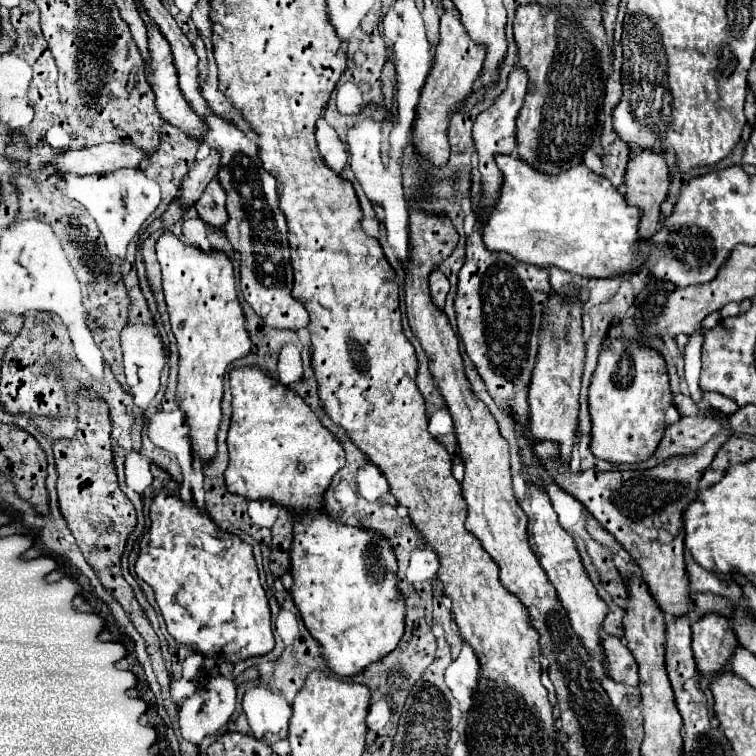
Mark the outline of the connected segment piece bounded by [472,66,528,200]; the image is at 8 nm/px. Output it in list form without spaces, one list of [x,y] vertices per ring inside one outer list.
[[[514,66],[514,70],[508,76],[506,90],[494,100],[494,104],[490,108],[480,112],[476,122],[474,122],[472,136],[474,136],[474,146],[478,152],[478,160],[480,160],[478,168],[480,168],[480,174],[484,180],[484,192],[488,192],[488,200],[492,200],[492,196],[496,196],[496,192],[500,188],[500,170],[496,168],[496,164],[492,164],[492,156],[496,152],[510,154],[512,148],[516,146],[516,118],[518,118],[518,112],[524,104],[526,84],[528,84],[528,72],[520,66]]]

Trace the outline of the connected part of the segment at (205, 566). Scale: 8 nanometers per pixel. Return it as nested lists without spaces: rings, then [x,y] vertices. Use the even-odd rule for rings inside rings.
[[[158,492],[154,496],[150,506],[150,528],[146,530],[140,542],[136,574],[138,578],[142,578],[146,584],[152,586],[166,628],[178,644],[188,644],[202,656],[218,658],[232,664],[252,656],[264,656],[274,648],[268,598],[260,584],[252,546],[242,542],[234,534],[224,534],[222,530],[218,530],[216,524],[196,506],[188,506],[180,498],[174,498],[164,492]],[[202,534],[210,534],[214,538],[230,538],[230,546],[220,554],[210,554],[202,548],[202,538],[200,538]]]

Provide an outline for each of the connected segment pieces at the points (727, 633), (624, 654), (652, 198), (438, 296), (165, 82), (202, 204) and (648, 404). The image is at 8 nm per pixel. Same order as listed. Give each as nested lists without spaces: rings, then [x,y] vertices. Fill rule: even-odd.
[[[706,614],[692,624],[692,652],[700,674],[722,670],[736,648],[738,640],[728,618]]]
[[[614,636],[604,638],[604,650],[608,656],[608,676],[616,682],[628,684],[632,688],[638,686],[638,664],[630,650]]]
[[[640,152],[628,162],[626,180],[624,180],[624,190],[626,190],[624,198],[626,198],[626,204],[632,204],[642,212],[638,232],[644,240],[650,240],[660,228],[660,204],[668,196],[668,186],[670,186],[670,174],[668,174],[668,164],[664,156],[654,152]]]
[[[436,268],[432,274],[430,274],[430,292],[432,292],[432,298],[436,300],[436,304],[440,308],[444,308],[444,300],[448,296],[448,290],[450,290],[450,282],[448,278]]]
[[[140,8],[140,14],[144,16],[144,20],[148,20],[148,36],[150,36],[150,54],[152,54],[152,60],[150,60],[150,66],[146,70],[146,78],[156,94],[156,108],[158,112],[162,114],[162,118],[166,118],[170,124],[174,124],[176,128],[184,130],[186,134],[194,136],[196,140],[202,142],[204,138],[204,122],[192,112],[192,108],[188,106],[188,102],[184,100],[180,88],[178,88],[178,76],[176,76],[176,68],[174,68],[174,62],[172,62],[172,52],[170,52],[170,46],[168,42],[164,40],[164,36],[160,36],[160,30],[152,24],[152,20],[146,16],[146,12]]]
[[[212,178],[208,182],[208,186],[204,188],[200,200],[194,204],[194,208],[198,210],[198,216],[206,224],[210,224],[214,228],[222,228],[224,220],[228,218],[226,216],[226,208],[224,208],[224,200],[226,200],[226,192],[220,186],[220,180]]]
[[[616,338],[608,350],[600,352],[590,384],[590,450],[600,460],[612,464],[632,464],[648,460],[658,448],[666,430],[666,408],[672,406],[668,372],[656,350],[640,348],[626,338]]]

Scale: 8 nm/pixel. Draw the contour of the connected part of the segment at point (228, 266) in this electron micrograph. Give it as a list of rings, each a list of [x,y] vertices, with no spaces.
[[[164,232],[158,238],[156,254],[162,266],[170,324],[180,352],[176,398],[190,424],[192,452],[198,454],[202,462],[208,462],[216,454],[224,372],[228,364],[250,352],[246,318],[234,286],[234,268],[224,252],[204,252],[196,246],[184,244],[172,232]]]

